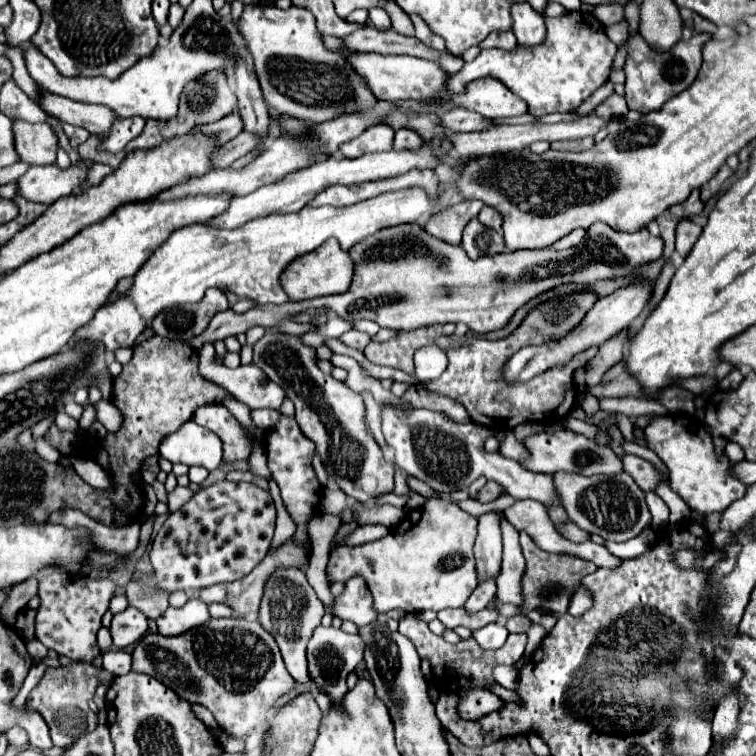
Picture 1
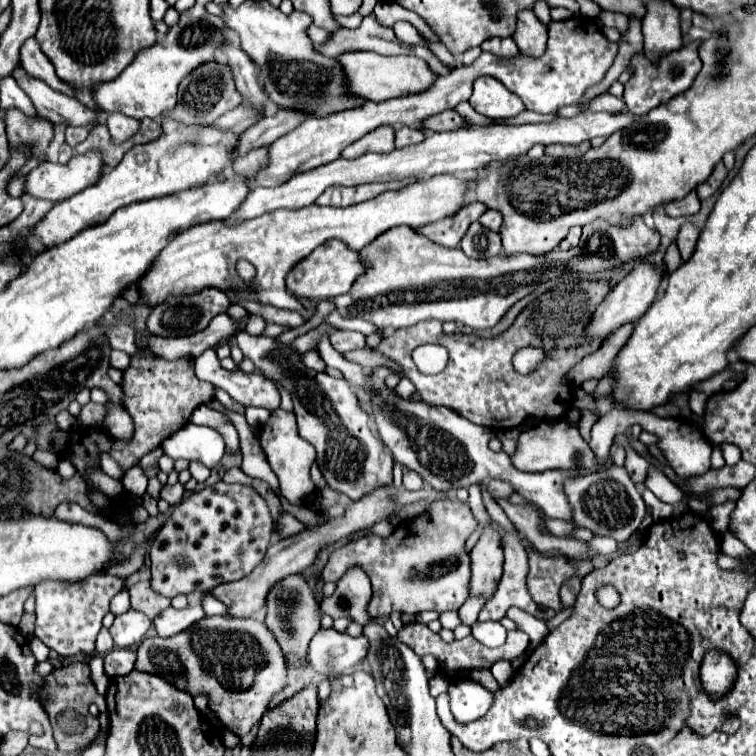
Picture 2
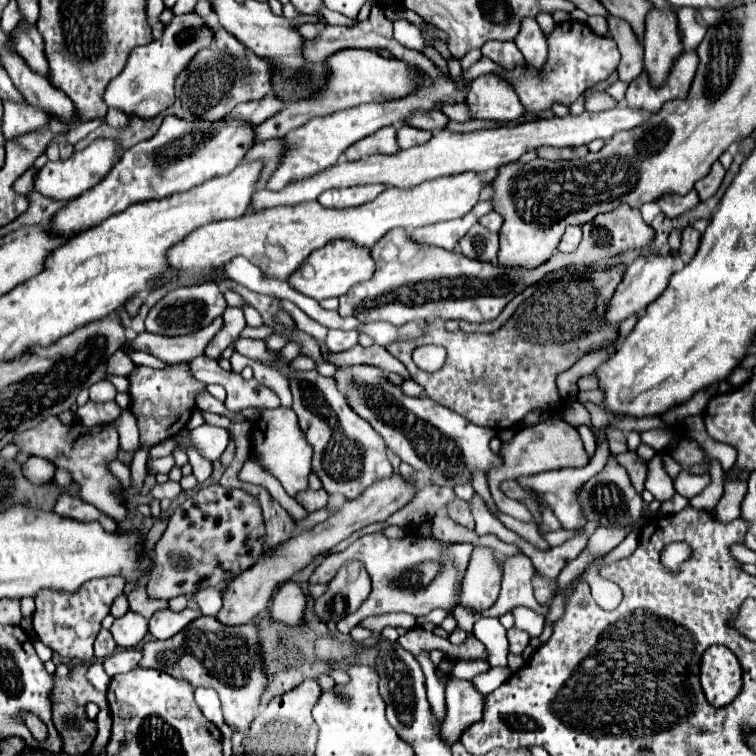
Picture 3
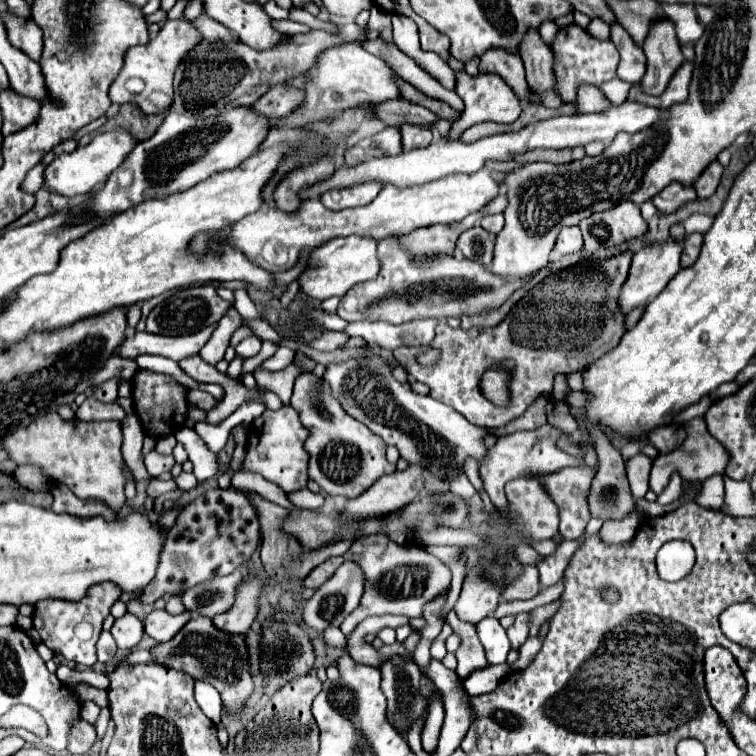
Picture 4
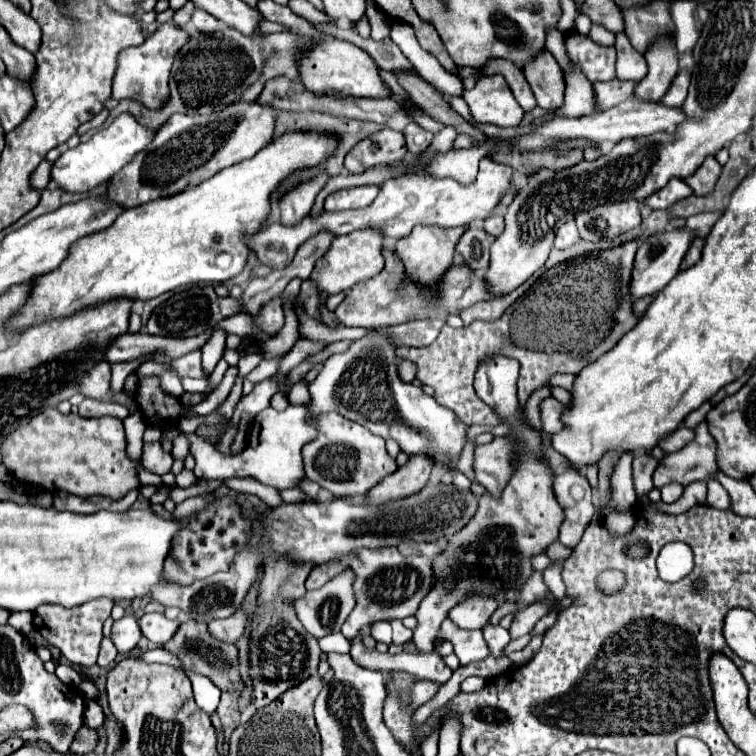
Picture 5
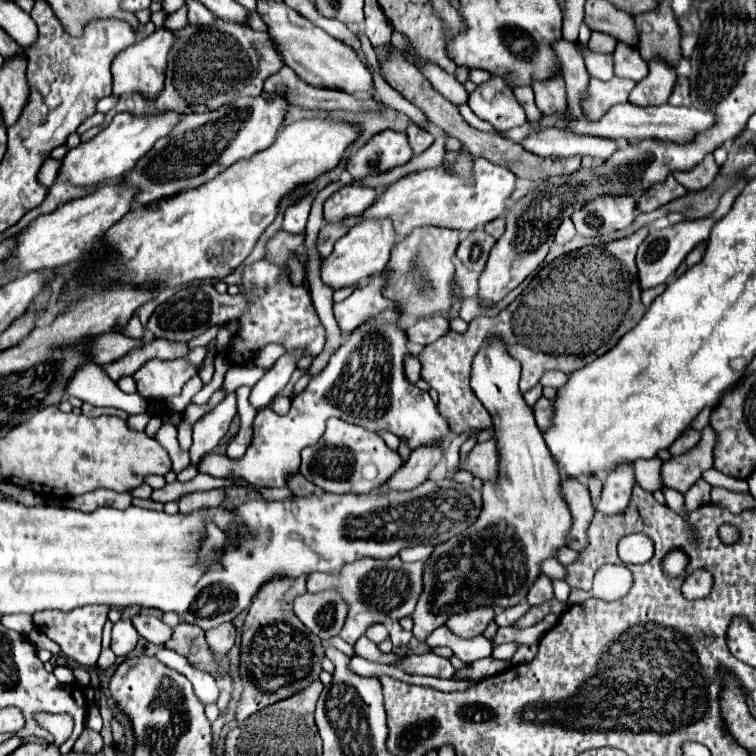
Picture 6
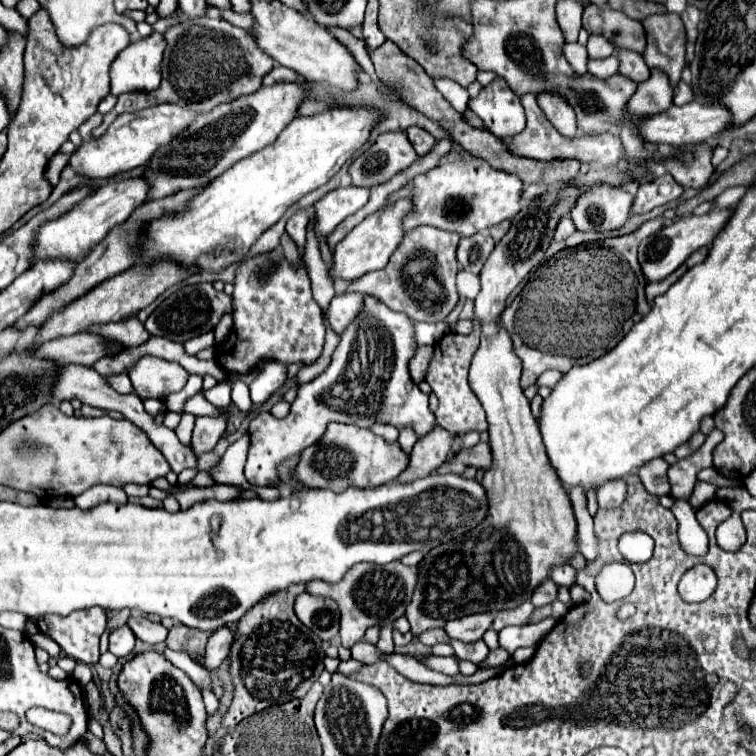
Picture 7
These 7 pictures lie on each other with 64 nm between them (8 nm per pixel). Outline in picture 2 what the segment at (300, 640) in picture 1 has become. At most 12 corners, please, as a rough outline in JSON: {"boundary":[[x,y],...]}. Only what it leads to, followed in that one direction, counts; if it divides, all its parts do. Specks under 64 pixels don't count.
{"boundary":[[302,574],[268,592],[266,628],[290,666],[306,666],[320,600]]}

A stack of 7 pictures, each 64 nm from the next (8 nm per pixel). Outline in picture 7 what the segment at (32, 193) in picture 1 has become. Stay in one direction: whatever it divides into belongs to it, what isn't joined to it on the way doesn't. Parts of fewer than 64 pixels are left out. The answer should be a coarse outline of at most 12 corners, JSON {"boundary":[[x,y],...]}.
{"boundary":[[160,104],[120,114],[70,156],[88,180],[130,172],[192,124]]}

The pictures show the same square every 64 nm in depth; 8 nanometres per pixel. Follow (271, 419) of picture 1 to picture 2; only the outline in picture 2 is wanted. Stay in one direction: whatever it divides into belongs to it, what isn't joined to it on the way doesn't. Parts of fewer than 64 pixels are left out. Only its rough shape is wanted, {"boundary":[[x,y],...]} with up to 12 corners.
{"boundary":[[248,408],[246,420],[254,428],[268,422],[270,410]]}

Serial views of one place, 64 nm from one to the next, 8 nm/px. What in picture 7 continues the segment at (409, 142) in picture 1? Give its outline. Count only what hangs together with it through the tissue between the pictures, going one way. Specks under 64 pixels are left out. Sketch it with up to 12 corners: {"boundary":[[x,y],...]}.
{"boundary":[[420,126],[406,130],[418,156],[428,154],[436,138]]}

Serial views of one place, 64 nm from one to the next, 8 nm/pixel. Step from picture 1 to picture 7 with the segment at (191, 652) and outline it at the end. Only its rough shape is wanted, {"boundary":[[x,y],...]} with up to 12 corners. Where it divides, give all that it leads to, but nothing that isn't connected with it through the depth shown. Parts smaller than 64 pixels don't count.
{"boundary":[[176,624],[166,646],[204,658],[210,632]]}

